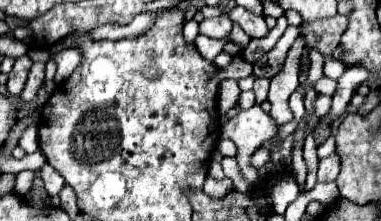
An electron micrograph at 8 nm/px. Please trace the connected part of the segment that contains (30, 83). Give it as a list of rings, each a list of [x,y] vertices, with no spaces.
[[[34,63],[32,69],[30,69],[30,73],[28,73],[28,81],[26,81],[22,93],[18,95],[18,101],[20,103],[32,101],[36,97],[38,89],[40,89],[42,81],[44,81],[44,63]]]

